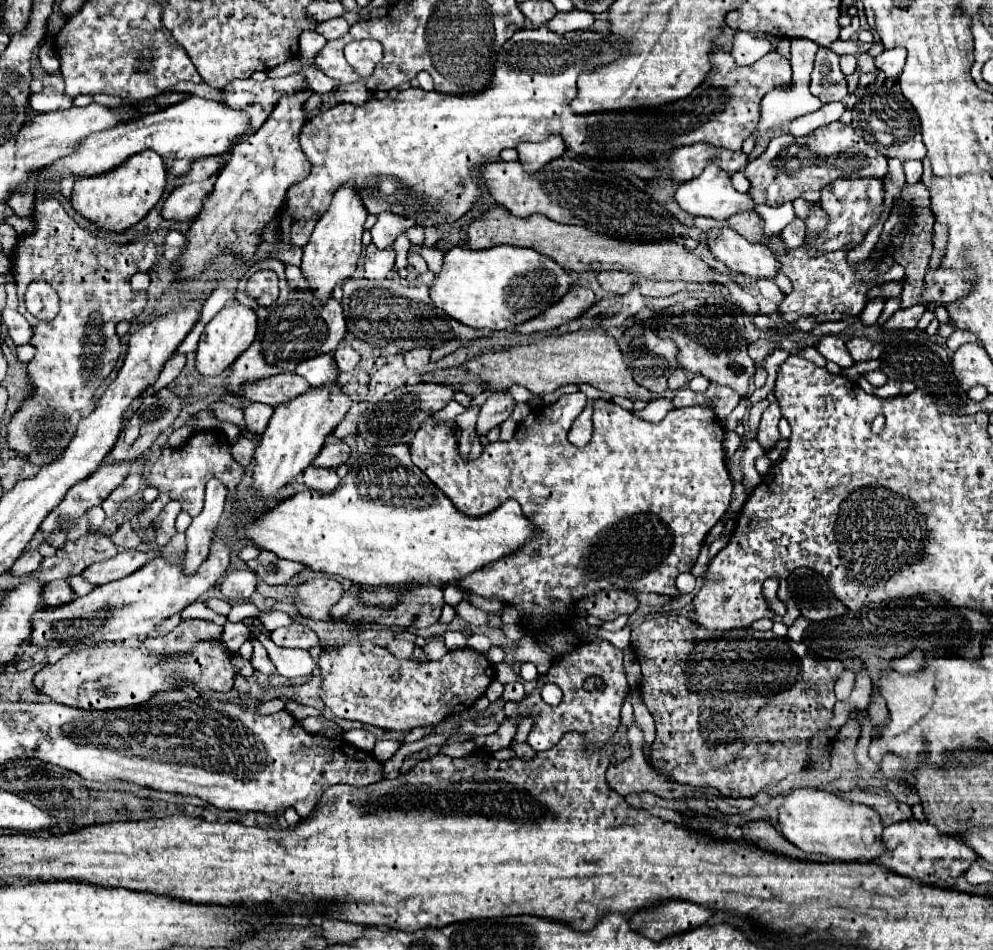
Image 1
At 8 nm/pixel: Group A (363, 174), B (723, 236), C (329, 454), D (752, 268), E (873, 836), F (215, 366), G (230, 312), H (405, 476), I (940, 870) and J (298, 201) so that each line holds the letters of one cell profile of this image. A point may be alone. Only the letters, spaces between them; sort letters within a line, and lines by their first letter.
A J
B D
C
E
F G
H
I

